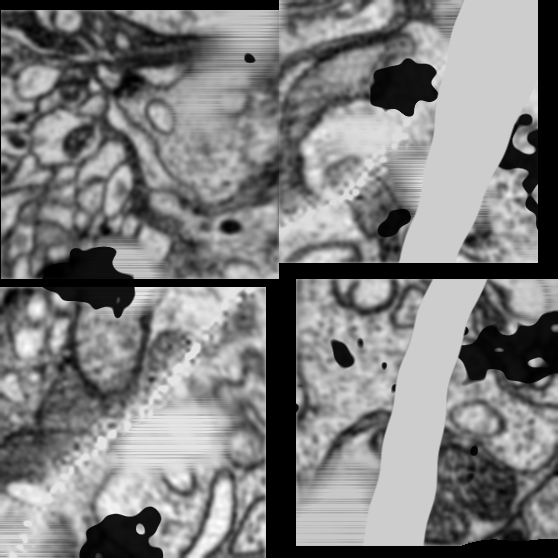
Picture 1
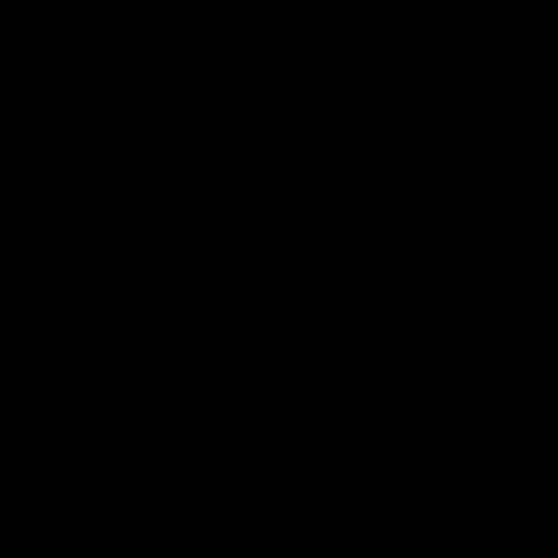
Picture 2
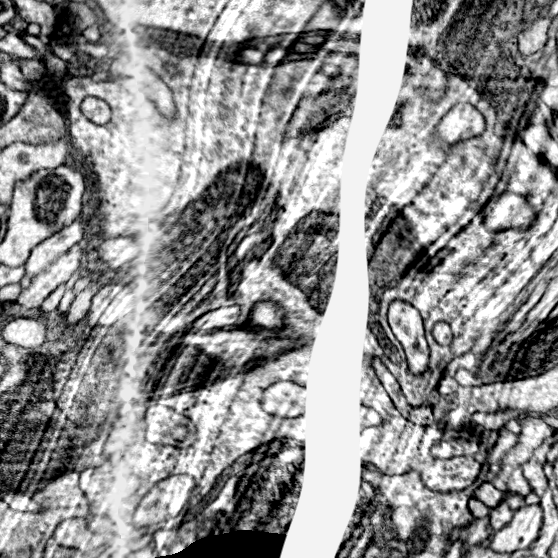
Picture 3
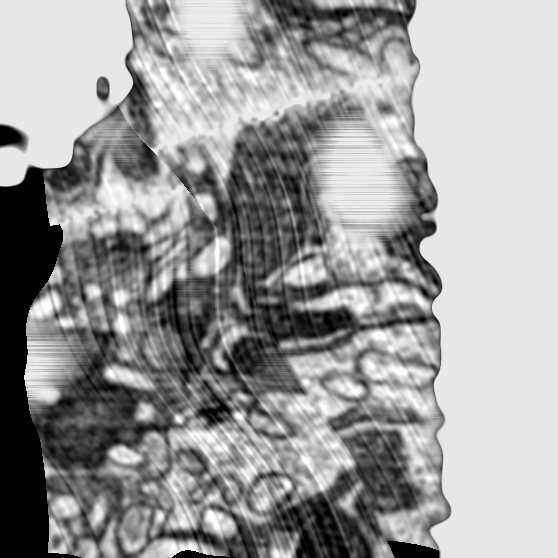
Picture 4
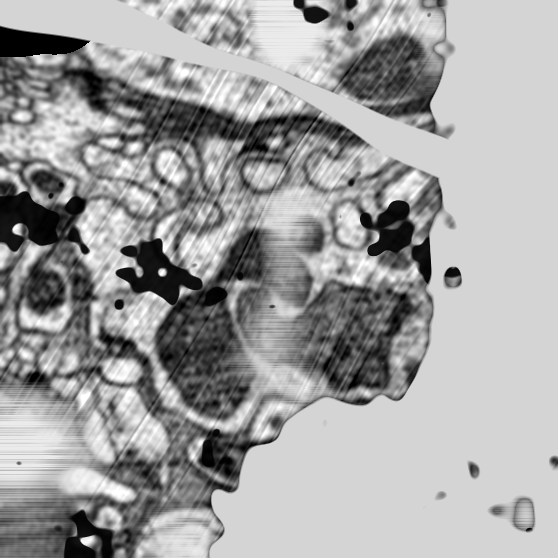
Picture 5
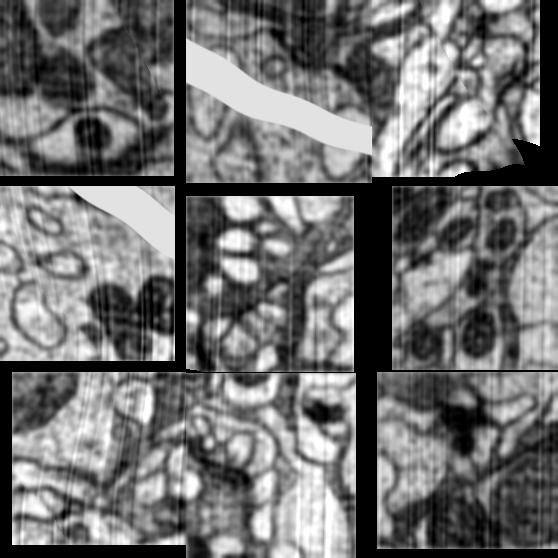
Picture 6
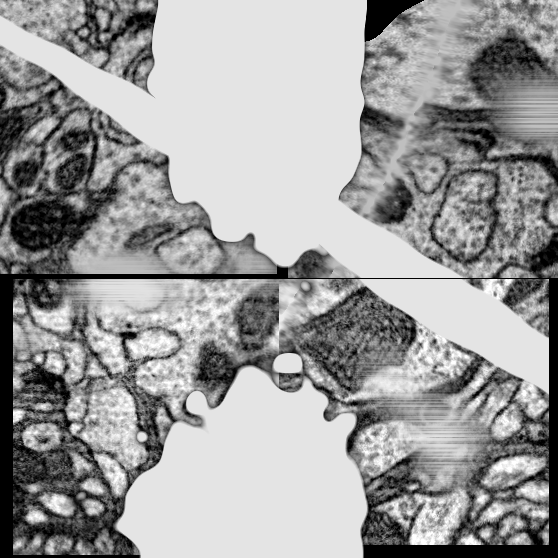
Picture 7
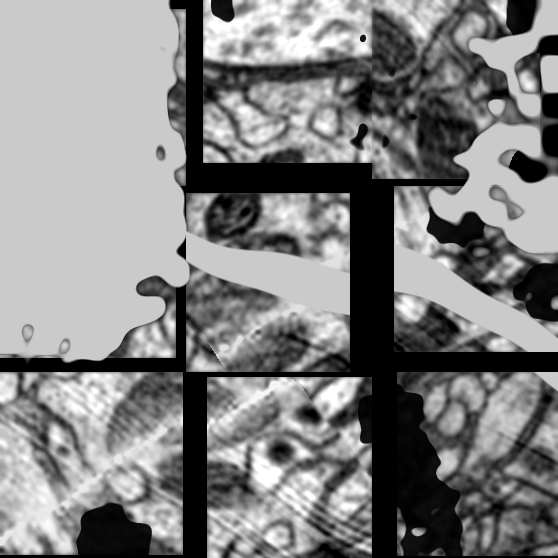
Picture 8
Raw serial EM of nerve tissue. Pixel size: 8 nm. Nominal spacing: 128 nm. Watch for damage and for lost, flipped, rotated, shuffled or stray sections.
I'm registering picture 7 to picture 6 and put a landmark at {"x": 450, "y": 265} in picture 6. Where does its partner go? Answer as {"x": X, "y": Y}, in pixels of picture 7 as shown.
{"x": 8, "y": 199}

